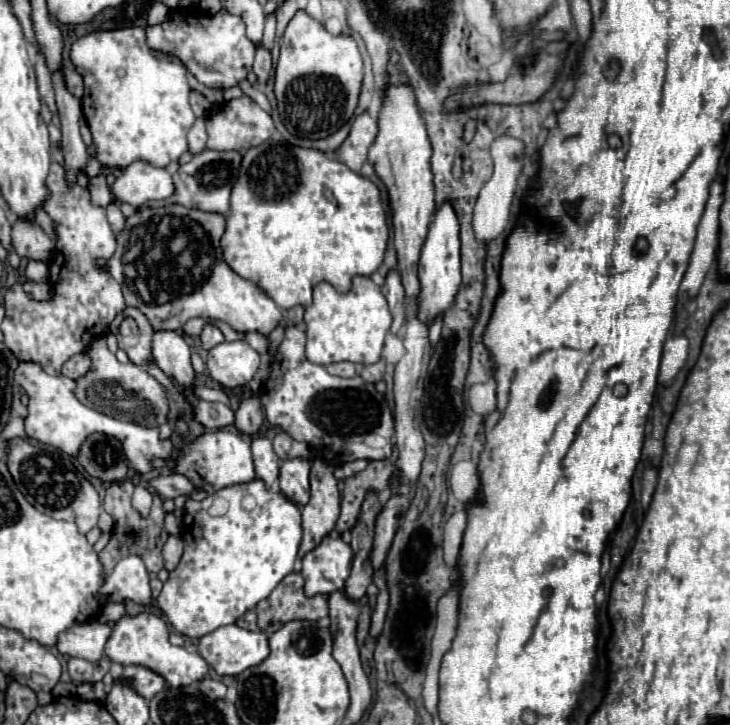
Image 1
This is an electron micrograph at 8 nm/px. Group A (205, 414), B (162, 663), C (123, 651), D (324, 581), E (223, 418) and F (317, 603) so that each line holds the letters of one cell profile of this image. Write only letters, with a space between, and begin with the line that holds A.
A E
B C
D
F

